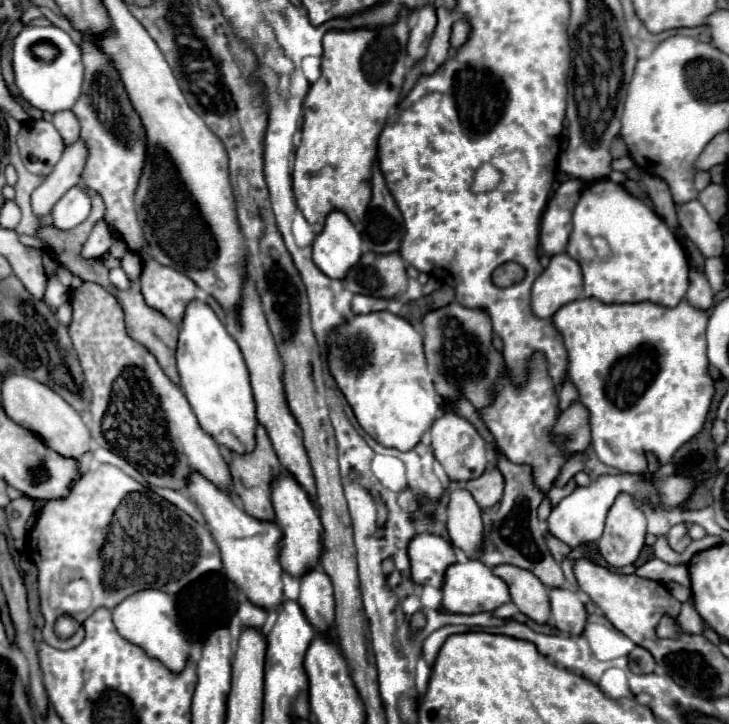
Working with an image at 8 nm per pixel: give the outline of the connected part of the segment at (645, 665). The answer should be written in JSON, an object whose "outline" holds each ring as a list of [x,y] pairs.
{"outline":[[[636,646],[636,648],[628,654],[628,666],[630,666],[630,670],[632,670],[634,674],[650,674],[650,672],[654,672],[656,662],[654,662],[652,654],[650,654],[646,648]]]}

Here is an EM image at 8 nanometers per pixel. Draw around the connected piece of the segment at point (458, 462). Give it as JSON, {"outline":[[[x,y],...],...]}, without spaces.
{"outline":[[[446,412],[442,418],[438,418],[432,428],[432,450],[436,460],[444,466],[446,474],[450,480],[472,480],[472,478],[480,478],[488,466],[488,452],[486,452],[486,442],[484,438],[476,432],[476,428],[462,416],[458,416],[456,412]]]}

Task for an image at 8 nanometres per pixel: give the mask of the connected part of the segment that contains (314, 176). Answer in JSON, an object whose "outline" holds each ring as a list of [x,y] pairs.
{"outline":[[[402,12],[400,20],[392,26],[378,30],[354,30],[354,32],[326,32],[322,40],[322,74],[310,86],[304,98],[304,124],[302,140],[296,148],[294,168],[292,168],[292,190],[296,204],[312,230],[318,234],[324,226],[324,218],[332,210],[344,212],[352,222],[364,218],[364,210],[372,200],[372,158],[376,158],[376,142],[386,124],[388,112],[396,108],[406,76],[406,44],[408,44],[408,12]]]}

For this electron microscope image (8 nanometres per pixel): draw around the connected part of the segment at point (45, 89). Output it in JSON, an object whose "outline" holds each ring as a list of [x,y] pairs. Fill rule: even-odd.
{"outline":[[[24,26],[22,32],[14,40],[12,66],[14,66],[14,78],[16,78],[20,96],[34,108],[40,108],[42,112],[56,114],[60,110],[70,110],[76,98],[80,96],[82,72],[84,72],[80,48],[78,44],[74,44],[74,40],[64,30],[56,26]],[[40,42],[48,42],[56,48],[56,56],[52,60],[38,58],[32,52],[32,46]]]}

